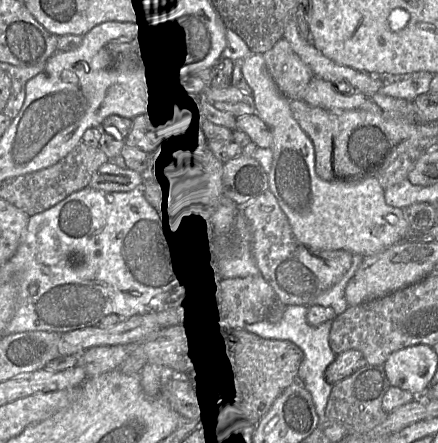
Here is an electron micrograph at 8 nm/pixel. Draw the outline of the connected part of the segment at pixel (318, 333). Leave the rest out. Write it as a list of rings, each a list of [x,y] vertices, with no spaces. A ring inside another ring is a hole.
[[[288,305],[279,322],[274,323],[264,320],[250,325],[247,330],[263,338],[291,341],[303,351],[304,359],[299,368],[297,381],[302,382],[311,394],[317,415],[322,421],[325,419],[326,406],[333,388],[333,385],[327,382],[325,372],[337,355],[332,351],[329,343],[332,321],[324,322],[318,326],[311,326],[307,321],[308,308],[309,306],[305,305]]]

